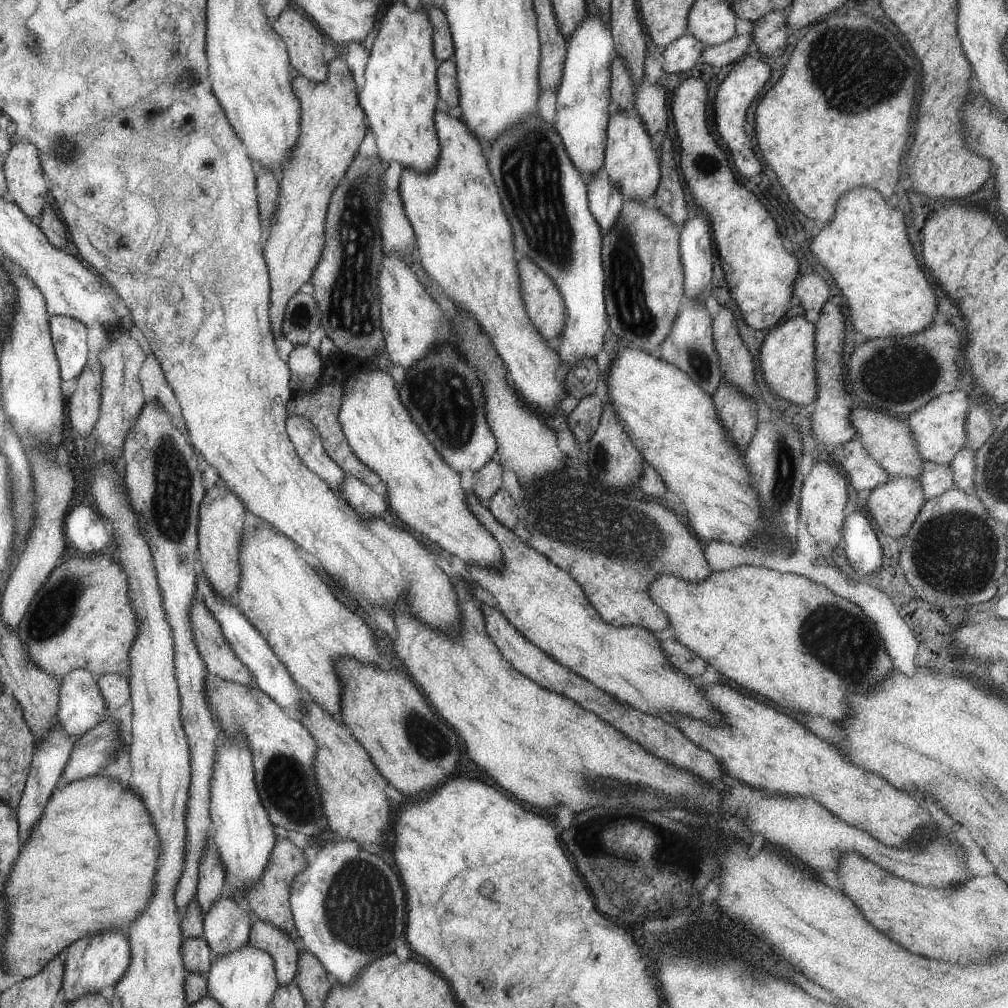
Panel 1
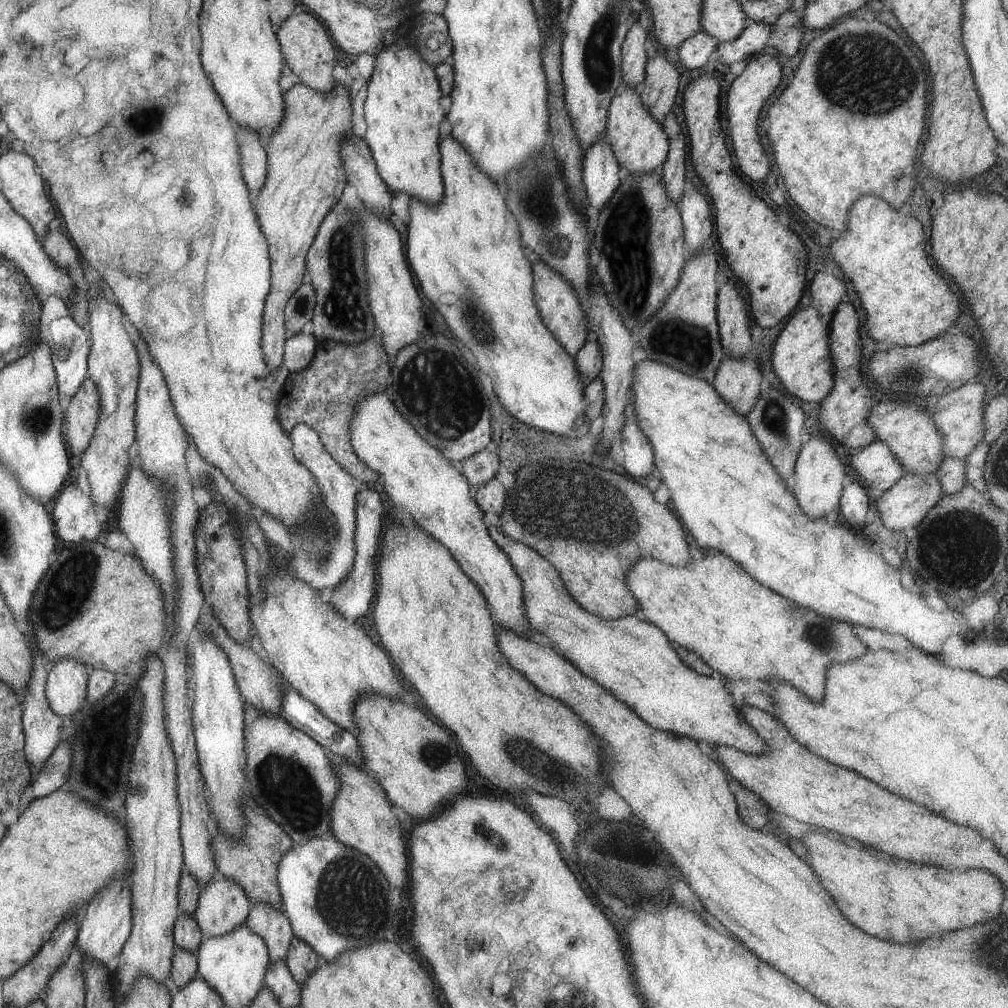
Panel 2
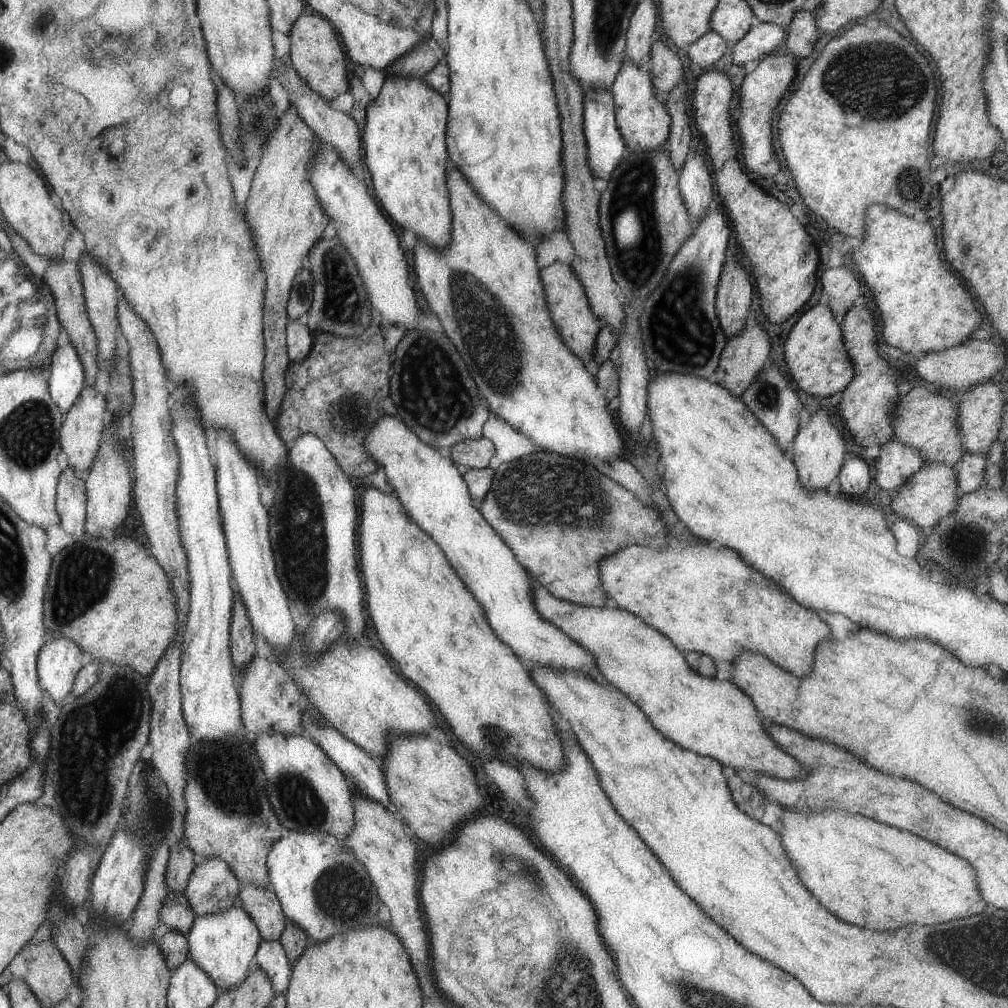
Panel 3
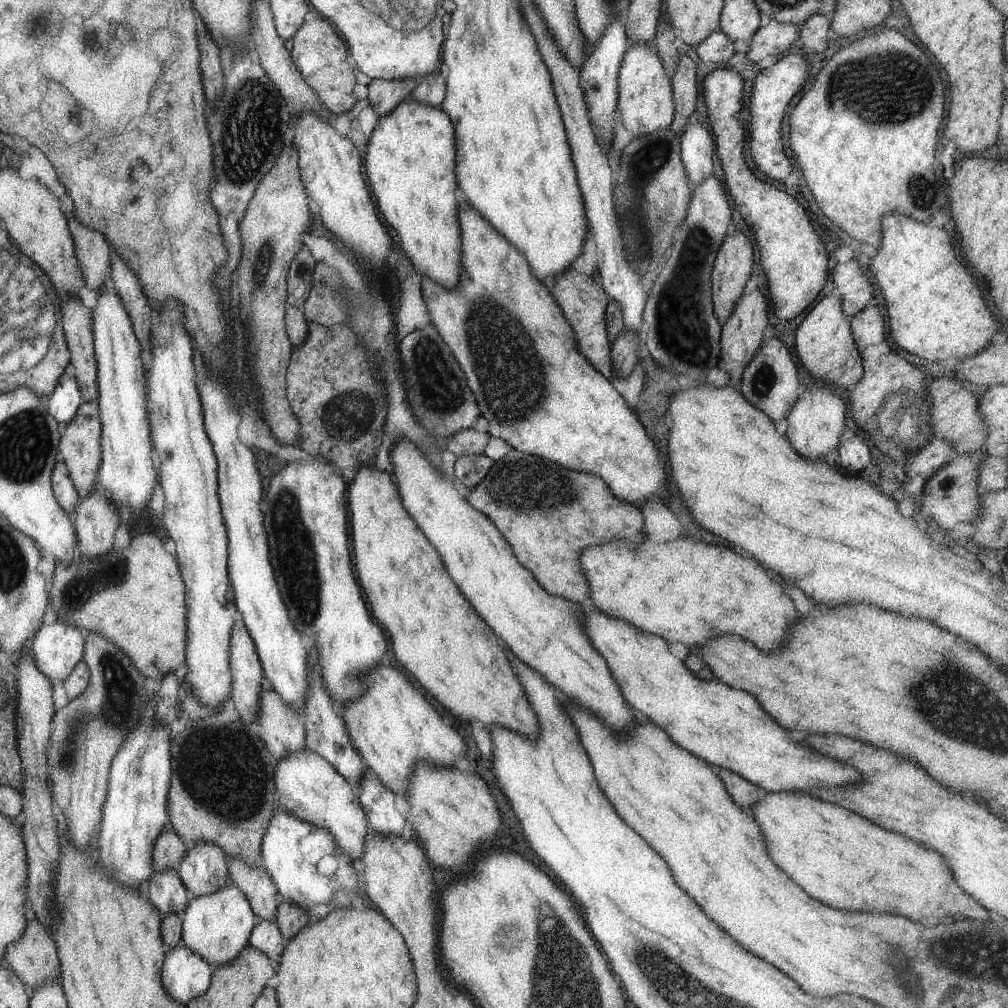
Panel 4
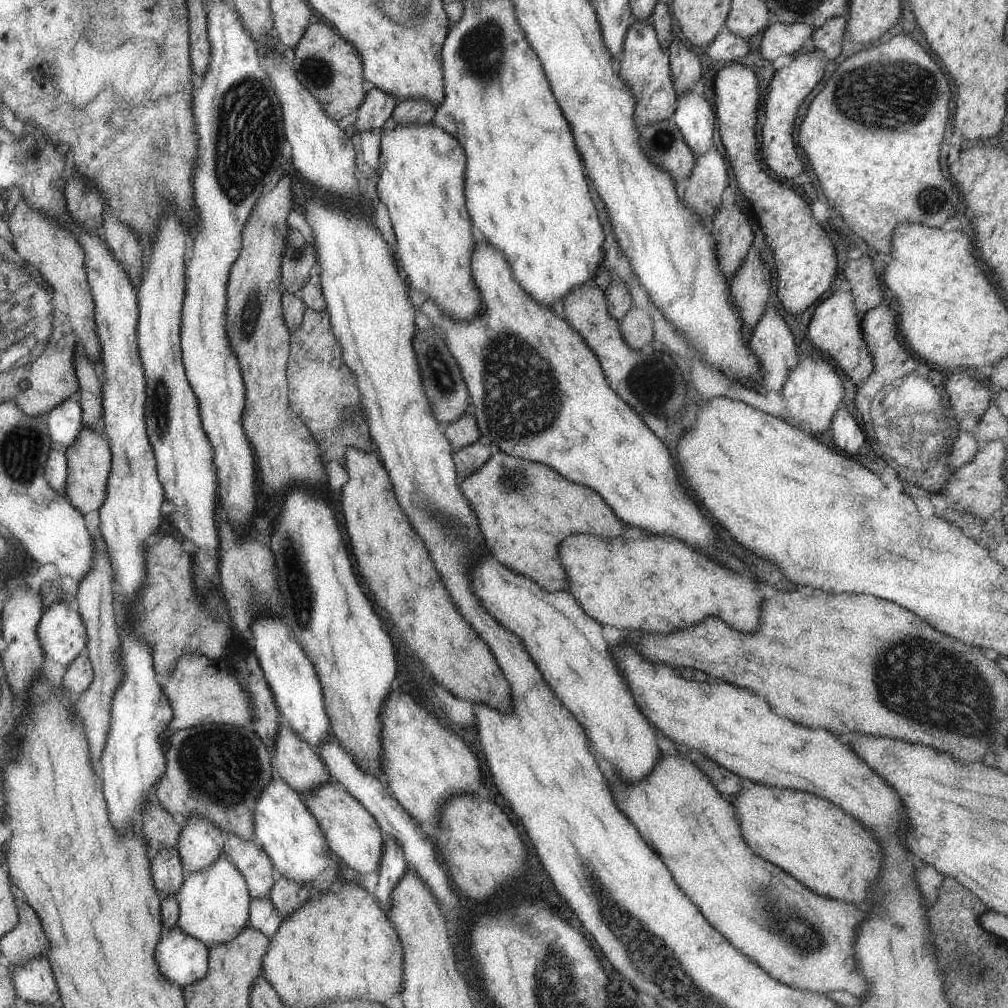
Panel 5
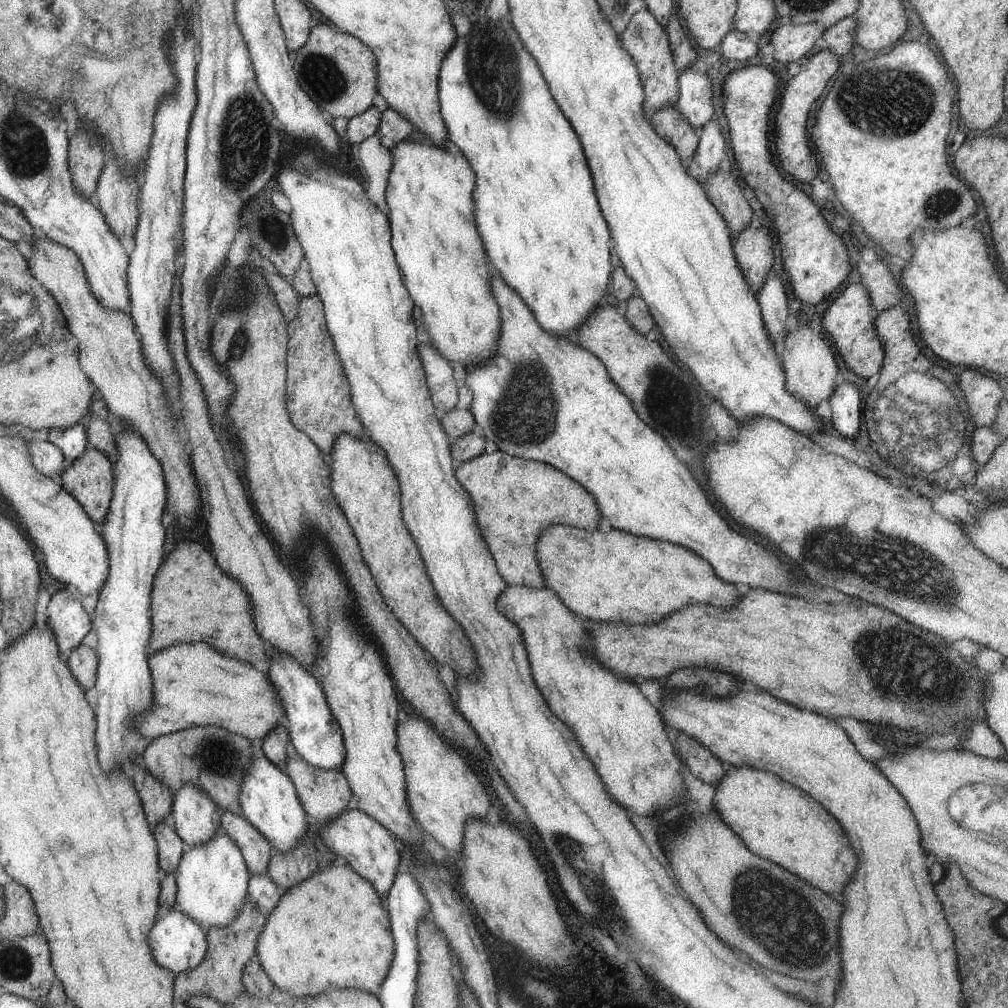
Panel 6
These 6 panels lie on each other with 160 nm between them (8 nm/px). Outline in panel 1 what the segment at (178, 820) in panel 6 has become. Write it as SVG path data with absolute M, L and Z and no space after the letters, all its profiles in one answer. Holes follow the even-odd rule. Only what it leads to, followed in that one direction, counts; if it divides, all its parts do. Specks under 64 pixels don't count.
M220 898L204 915L203 938L215 957L225 957L249 944L249 909L236 898Z

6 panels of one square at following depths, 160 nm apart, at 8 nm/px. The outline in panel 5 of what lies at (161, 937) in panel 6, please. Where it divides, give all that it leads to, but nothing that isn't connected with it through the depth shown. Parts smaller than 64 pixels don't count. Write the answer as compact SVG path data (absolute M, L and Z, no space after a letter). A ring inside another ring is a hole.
M176 926L158 945L157 965L171 983L187 988L209 972L209 947Z

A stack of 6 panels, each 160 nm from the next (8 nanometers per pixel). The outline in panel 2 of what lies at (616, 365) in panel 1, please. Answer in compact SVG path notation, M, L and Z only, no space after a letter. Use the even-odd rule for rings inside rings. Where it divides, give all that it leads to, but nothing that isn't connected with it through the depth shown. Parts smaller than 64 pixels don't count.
M646 359L633 368L631 396L637 425L653 448L655 467L671 492L674 510L684 528L702 548L718 548L722 554L746 566L758 582L778 590L778 594L798 602L798 606L812 608L828 618L902 634L928 652L934 652L948 636L970 636L966 618L960 612L946 610L938 614L924 604L920 594L904 590L900 572L888 566L880 556L872 554L862 534L854 534L848 526L832 526L824 518L822 522L806 518L794 496L782 486L767 455L762 454L762 447L752 434L748 421L734 413L709 382Z

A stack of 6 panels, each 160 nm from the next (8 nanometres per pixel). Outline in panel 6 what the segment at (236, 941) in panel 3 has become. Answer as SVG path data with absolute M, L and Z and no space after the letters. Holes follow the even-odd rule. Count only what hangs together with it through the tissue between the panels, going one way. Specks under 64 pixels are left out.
M222 829L204 845L186 848L174 875L177 882L175 909L194 919L206 931L232 925L248 900L252 875L240 849Z

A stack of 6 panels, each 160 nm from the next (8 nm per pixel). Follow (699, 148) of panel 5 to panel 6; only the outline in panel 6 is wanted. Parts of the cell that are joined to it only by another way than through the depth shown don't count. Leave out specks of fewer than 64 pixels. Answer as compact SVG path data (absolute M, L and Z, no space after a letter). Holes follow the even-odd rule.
M696 64L680 74L679 97L674 108L694 127L698 136L716 116L712 103L712 83Z

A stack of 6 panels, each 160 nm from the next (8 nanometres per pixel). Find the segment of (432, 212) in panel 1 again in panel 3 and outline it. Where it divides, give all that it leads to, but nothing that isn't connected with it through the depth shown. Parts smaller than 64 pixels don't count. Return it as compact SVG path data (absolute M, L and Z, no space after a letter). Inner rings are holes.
M450 164L447 172L447 189L452 213L450 248L430 248L424 239L416 241L414 272L416 282L434 315L441 322L442 330L458 348L466 362L480 394L488 400L490 408L498 412L514 430L526 434L534 444L560 456L576 456L584 452L598 462L623 459L622 426L612 422L607 400L599 391L595 377L558 336L540 278L534 248L508 226L496 210L492 210L468 184L464 174Z

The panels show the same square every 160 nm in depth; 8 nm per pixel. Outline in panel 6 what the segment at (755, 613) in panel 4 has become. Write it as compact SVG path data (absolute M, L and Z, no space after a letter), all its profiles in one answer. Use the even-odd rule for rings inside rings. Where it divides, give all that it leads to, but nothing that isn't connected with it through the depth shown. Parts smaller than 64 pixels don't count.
M547 526L537 542L537 557L549 589L552 588L566 606L588 620L600 622L628 622L628 624L656 624L674 610L688 604L706 604L717 609L729 609L741 599L738 590L720 580L712 566L688 548L674 546L670 542L658 542L652 538L638 538L620 530L598 530L598 544L594 532L576 530L568 526Z

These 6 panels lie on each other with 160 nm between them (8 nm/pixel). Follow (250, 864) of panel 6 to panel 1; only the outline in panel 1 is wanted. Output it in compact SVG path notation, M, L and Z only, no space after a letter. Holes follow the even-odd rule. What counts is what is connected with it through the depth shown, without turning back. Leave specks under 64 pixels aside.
M260 919L249 935L250 946L267 952L273 958L280 986L285 987L294 982L300 953L294 941L283 930Z

